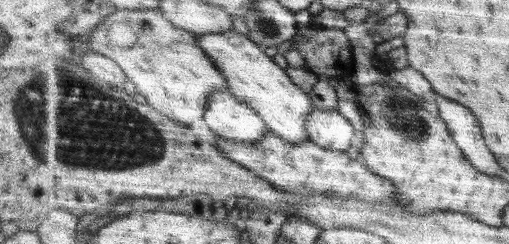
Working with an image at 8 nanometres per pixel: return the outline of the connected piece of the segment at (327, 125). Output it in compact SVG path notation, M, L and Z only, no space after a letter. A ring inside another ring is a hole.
M316 108L316 112L312 112L308 118L308 131L311 141L324 148L335 148L339 151L350 150L356 138L354 124L338 109Z

